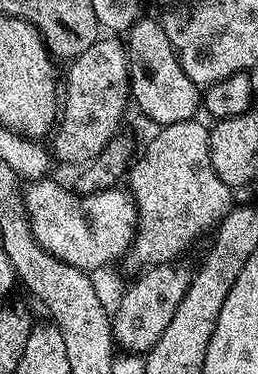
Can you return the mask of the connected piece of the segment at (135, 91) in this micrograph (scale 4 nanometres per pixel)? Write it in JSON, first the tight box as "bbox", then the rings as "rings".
{"bbox":[127,17,202,127],"rings":[[[156,17],[138,18],[127,31],[129,51],[129,92],[132,101],[158,127],[170,126],[176,122],[192,122],[202,109],[202,91],[183,72],[177,63],[177,54],[167,40],[160,21]]]}

